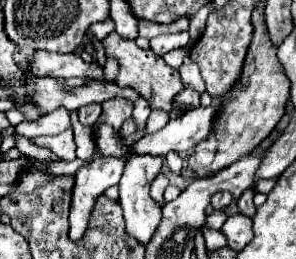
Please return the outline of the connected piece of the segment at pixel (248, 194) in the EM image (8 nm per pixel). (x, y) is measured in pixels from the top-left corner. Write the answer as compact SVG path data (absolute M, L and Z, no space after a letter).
M247 189L247 191L243 191L243 195L237 199L237 207L239 207L239 211L245 213L245 215L249 215L249 217L255 215L253 195L255 195L255 191L253 191L253 189Z

